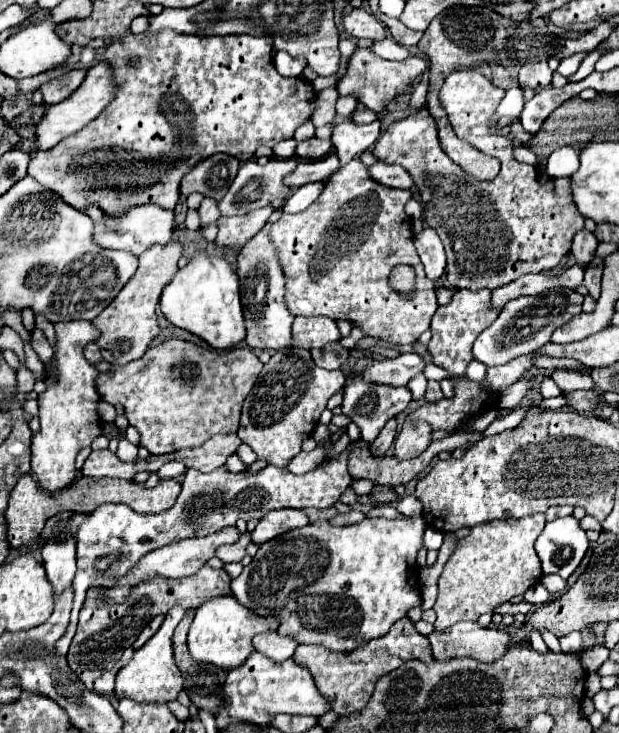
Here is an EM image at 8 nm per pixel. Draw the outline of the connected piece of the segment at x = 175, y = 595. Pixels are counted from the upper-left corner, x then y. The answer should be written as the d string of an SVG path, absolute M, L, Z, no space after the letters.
M203 566L197 574L185 576L185 578L153 576L149 580L143 580L137 586L133 586L127 600L121 604L107 600L103 588L91 586L87 590L83 608L79 612L77 632L71 640L71 648L67 654L69 668L91 690L93 680L115 666L115 662L137 640L137 634L153 620L153 616L167 614L171 610L171 606L175 606L175 604L181 604L183 608L191 608L191 606L201 606L203 602L207 602L215 596L229 596L231 594L229 582L231 582L231 578L227 576L225 570L213 570L209 566Z

